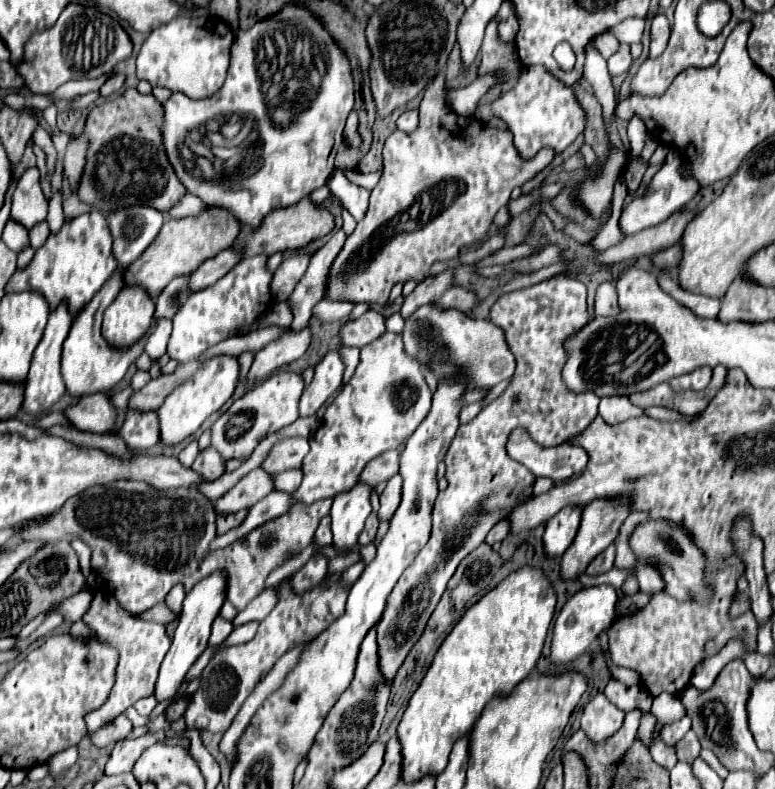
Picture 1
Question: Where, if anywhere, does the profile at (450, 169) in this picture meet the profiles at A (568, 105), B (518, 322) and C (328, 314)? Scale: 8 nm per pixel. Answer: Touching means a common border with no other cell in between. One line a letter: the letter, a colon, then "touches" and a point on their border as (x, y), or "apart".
A: touches (518, 153)
B: apart
C: touches (339, 300)

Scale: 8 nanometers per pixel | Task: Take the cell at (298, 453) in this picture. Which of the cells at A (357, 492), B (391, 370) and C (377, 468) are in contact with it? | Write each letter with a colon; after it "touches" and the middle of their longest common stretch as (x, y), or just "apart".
A: apart
B: touches (307, 454)
C: apart

